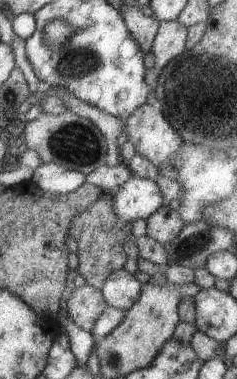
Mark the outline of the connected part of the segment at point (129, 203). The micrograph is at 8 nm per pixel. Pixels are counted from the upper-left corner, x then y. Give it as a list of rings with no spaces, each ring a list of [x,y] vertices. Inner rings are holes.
[[[132,174],[113,195],[112,211],[124,221],[145,220],[161,206],[162,196],[153,180]]]

